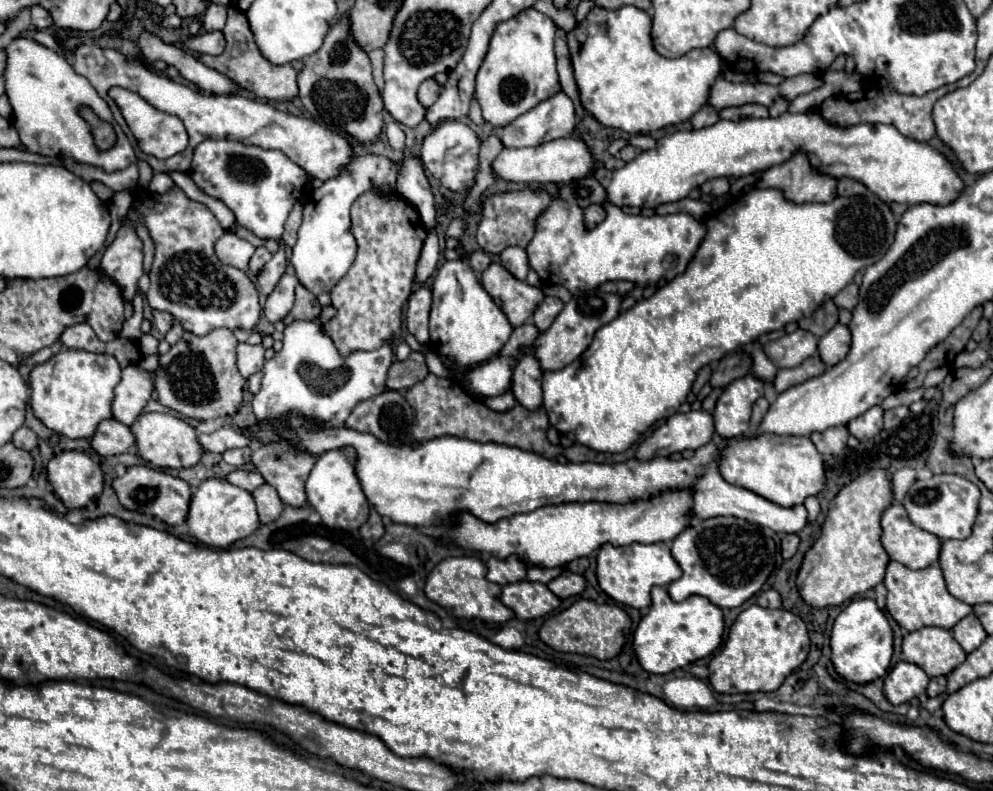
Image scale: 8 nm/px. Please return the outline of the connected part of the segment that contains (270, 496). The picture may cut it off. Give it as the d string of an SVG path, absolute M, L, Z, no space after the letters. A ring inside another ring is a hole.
M262 484L260 488L256 488L252 492L256 506L258 506L258 516L262 524L268 524L272 520L276 520L282 512L282 500L278 496L278 492L270 486L270 484Z

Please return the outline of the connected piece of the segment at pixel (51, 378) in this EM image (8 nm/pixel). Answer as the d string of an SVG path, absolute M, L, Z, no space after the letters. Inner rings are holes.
M66 348L58 354L54 354L50 360L44 364L38 364L32 368L28 386L30 386L30 398L28 404L34 412L34 416L50 430L56 434L68 436L68 438L90 438L96 430L96 424L104 418L112 418L112 396L114 396L114 386L120 382L120 364L114 356L110 354L92 354L86 350L76 350L76 348Z

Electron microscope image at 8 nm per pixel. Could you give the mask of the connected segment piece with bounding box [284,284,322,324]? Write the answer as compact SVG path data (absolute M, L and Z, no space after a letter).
M302 284L296 286L296 304L294 308L286 314L284 324L290 324L294 320L314 320L322 312L322 306L318 304L316 296L308 292Z

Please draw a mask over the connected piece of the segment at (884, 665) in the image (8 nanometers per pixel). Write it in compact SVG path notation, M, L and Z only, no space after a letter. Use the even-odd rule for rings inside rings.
M870 598L852 600L834 620L830 634L832 664L836 672L854 684L868 684L886 676L892 658L892 628L882 610Z

